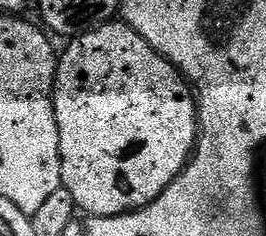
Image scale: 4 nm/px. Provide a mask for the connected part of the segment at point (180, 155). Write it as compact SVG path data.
M126 21L103 23L99 27L74 36L70 40L67 52L57 59L55 72L55 116L59 130L61 145L61 169L63 170L63 186L73 193L73 201L80 212L88 211L88 216L102 217L104 215L125 215L128 211L139 211L148 207L157 196L167 188L174 179L183 172L195 149L199 138L199 111L195 108L195 96L192 84L161 53L153 50L147 42L138 35Z

